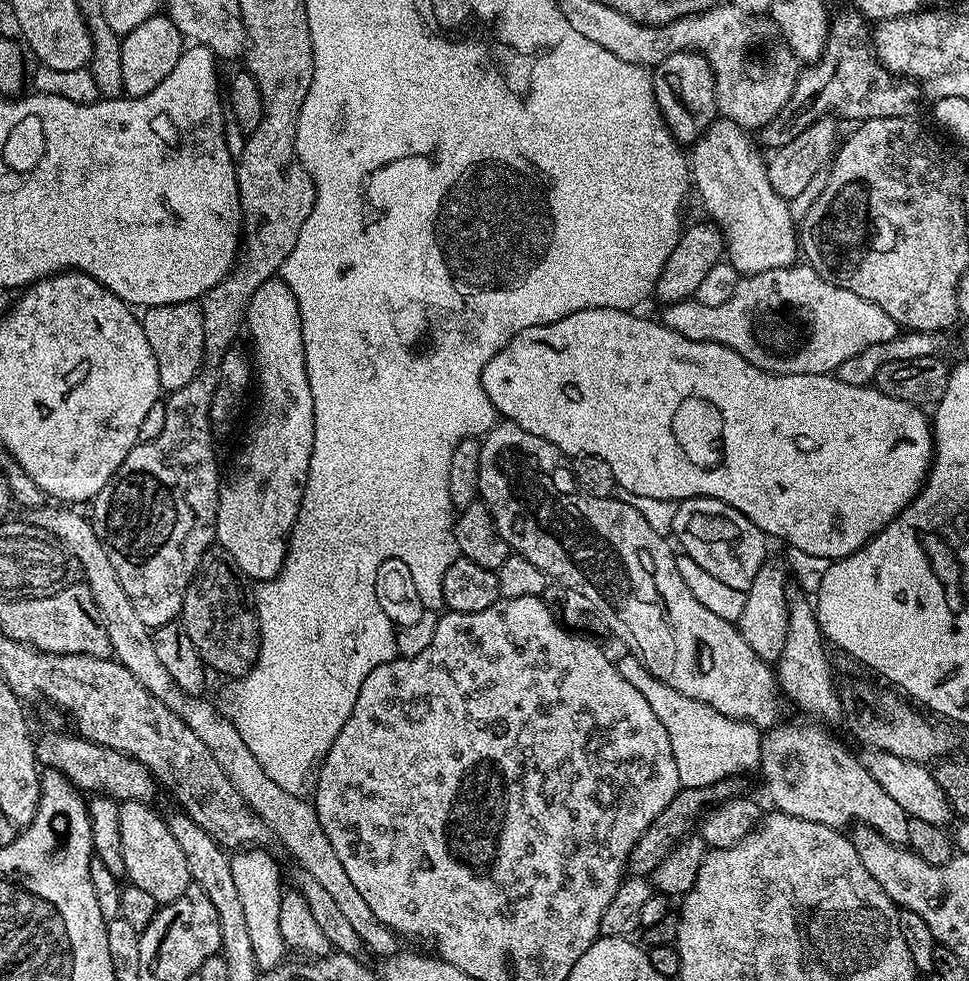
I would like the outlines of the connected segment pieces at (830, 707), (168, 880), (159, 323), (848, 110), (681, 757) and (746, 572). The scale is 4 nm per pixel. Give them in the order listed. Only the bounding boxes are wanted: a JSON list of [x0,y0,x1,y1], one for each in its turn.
[[774,594,842,716],[118,800,192,906],[142,303,204,393],[758,10,921,150],[616,655,761,788],[672,496,769,594]]

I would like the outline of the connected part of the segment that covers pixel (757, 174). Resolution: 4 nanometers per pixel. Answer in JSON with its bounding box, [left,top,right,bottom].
[690,120,798,274]

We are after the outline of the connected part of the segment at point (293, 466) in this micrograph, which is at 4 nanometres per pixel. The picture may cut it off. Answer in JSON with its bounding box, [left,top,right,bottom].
[216,278,314,581]

